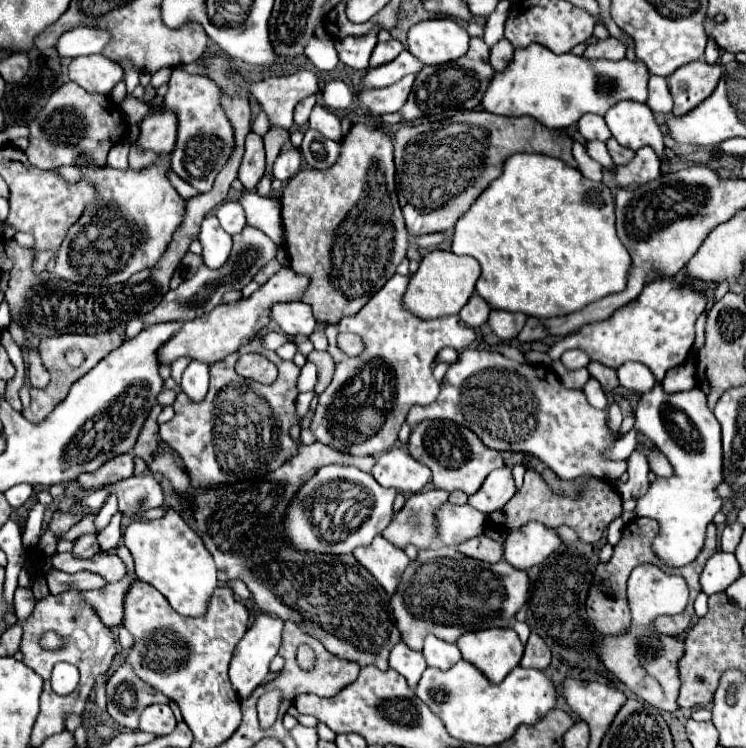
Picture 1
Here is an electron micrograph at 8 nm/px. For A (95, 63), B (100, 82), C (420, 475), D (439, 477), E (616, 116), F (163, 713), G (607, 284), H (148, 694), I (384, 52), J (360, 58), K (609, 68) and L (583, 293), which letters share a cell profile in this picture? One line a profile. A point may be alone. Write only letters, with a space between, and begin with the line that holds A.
A B
C
D
E
F
G L
H
I
J
K

